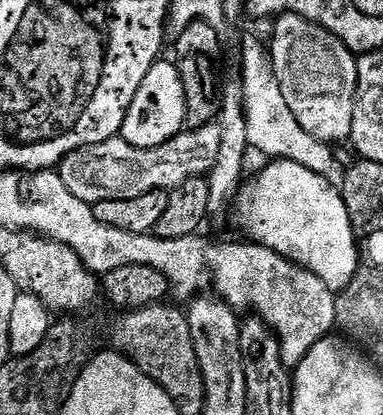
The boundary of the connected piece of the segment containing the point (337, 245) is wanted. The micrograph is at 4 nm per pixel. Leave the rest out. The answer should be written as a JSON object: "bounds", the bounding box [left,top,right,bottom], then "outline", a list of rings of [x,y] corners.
{"bounds":[232,160,360,291],"outline":[[[271,160],[268,165],[264,166],[258,173],[258,178],[249,185],[243,184],[232,202],[232,214],[234,213],[234,221],[242,228],[243,238],[249,239],[253,244],[263,245],[272,251],[279,253],[281,257],[286,257],[289,261],[297,262],[302,268],[306,269],[312,275],[316,275],[321,281],[335,291],[341,291],[353,281],[358,273],[358,262],[360,260],[360,250],[358,248],[358,238],[354,235],[352,227],[352,219],[348,215],[348,207],[344,203],[339,186],[333,180],[314,174],[306,167],[302,167],[300,163],[283,160]]]}

